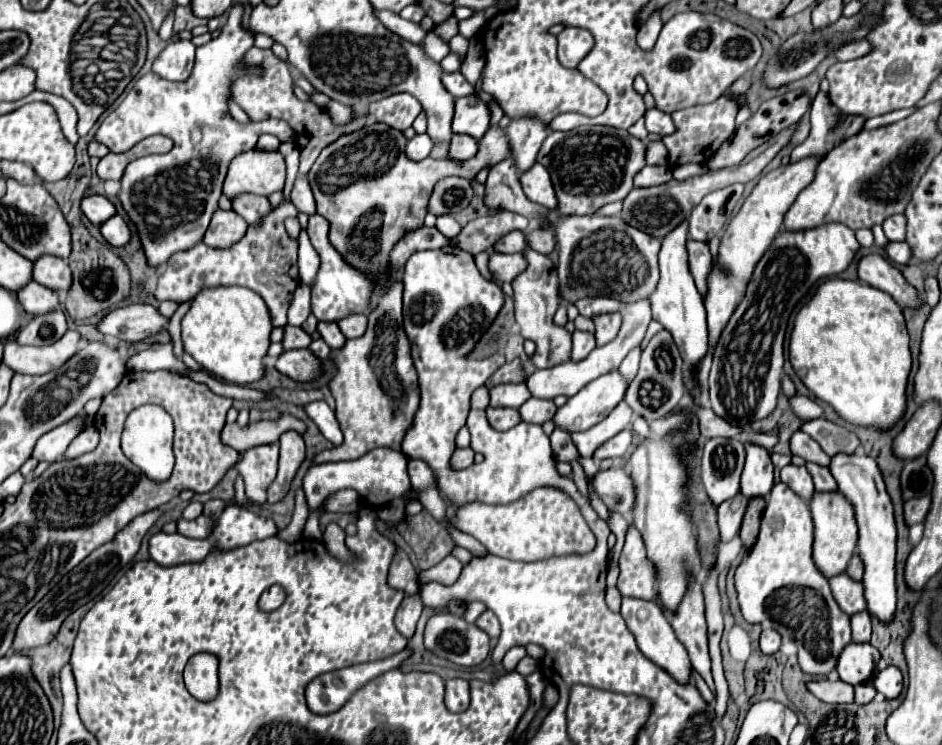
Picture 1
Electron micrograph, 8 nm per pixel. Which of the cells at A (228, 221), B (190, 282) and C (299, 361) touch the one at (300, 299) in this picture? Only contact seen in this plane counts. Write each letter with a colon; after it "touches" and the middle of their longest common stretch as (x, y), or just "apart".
A: apart
B: touches (289, 303)
C: apart

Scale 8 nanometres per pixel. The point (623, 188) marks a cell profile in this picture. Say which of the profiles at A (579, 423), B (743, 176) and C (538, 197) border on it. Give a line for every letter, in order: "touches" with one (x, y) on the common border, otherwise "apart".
A: apart
B: touches (628, 194)
C: touches (550, 181)

